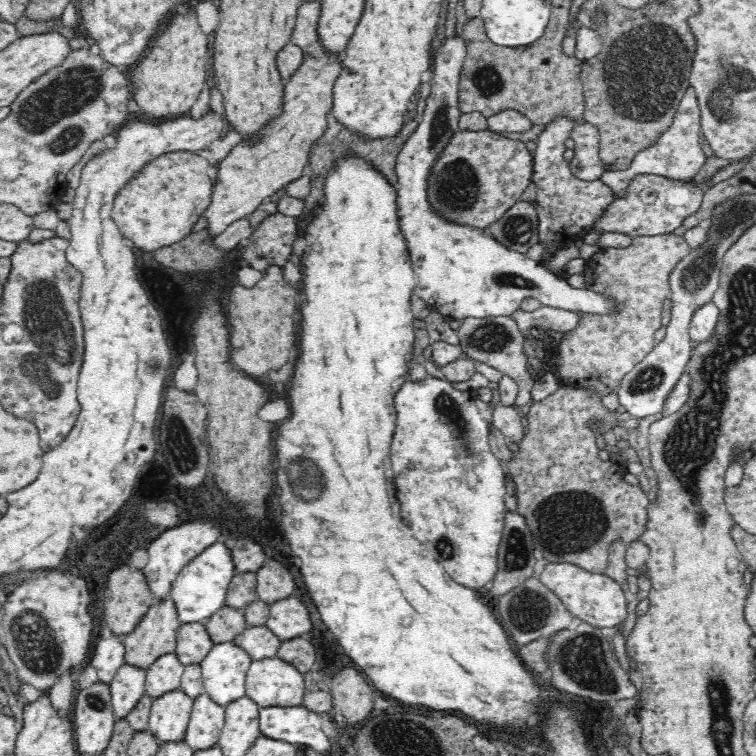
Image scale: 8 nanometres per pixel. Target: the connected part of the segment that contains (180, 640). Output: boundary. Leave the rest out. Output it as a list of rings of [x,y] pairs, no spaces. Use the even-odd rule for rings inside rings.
[[[203,623],[182,624],[178,629],[175,655],[186,667],[188,664],[200,664],[214,643],[206,632]]]

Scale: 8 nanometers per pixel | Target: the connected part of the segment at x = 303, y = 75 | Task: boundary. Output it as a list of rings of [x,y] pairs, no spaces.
[[[321,1],[302,2],[297,10],[297,22],[290,40],[304,51],[304,62],[285,85],[282,116],[270,122],[266,138],[258,148],[236,144],[236,148],[231,149],[218,164],[212,202],[203,215],[212,236],[224,232],[235,220],[248,218],[266,198],[278,194],[307,173],[310,152],[328,130],[328,116],[333,108],[333,87],[342,72],[342,55],[328,51],[320,39],[318,24],[321,13]]]

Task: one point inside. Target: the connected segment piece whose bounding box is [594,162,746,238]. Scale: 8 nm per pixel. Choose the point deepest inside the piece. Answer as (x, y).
(656, 205)

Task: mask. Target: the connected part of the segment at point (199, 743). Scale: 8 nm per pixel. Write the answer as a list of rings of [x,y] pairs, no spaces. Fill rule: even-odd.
[[[204,693],[193,700],[191,720],[183,741],[194,753],[210,750],[217,746],[225,721],[225,707],[214,704]]]

